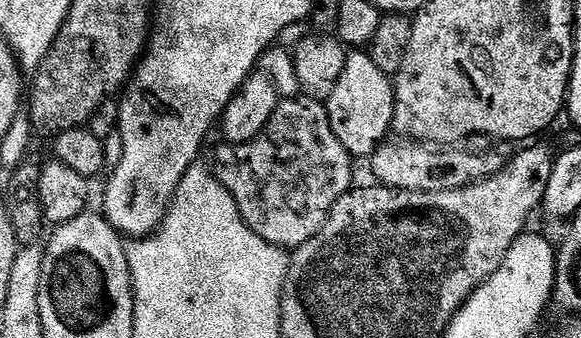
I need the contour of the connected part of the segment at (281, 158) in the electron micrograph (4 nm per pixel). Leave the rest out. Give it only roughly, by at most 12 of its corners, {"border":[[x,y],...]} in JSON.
{"border":[[284,97],[213,169],[248,228],[294,252],[353,186],[318,98]]}

